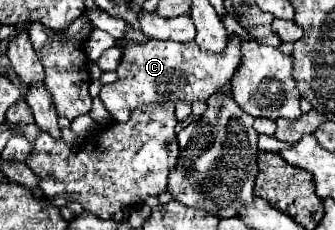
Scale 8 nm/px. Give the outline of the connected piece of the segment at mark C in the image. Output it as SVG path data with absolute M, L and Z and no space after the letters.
M229 35L227 37L227 45L225 45L223 53L203 51L193 41L187 41L187 43L175 43L175 41L147 41L141 44L128 43L125 46L125 51L123 51L123 59L121 59L117 71L115 71L117 73L117 81L111 83L111 85L103 85L101 93L99 93L99 99L103 101L105 109L111 113L113 121L127 121L131 117L131 111L137 109L139 105L157 103L159 95L163 95L163 93L177 95L179 85L173 85L173 83L175 83L175 77L181 75L181 83L189 85L189 103L207 101L215 93L225 93L225 89L231 83L233 73L239 67L239 61L241 61L241 47L239 47L239 37L237 35Z

